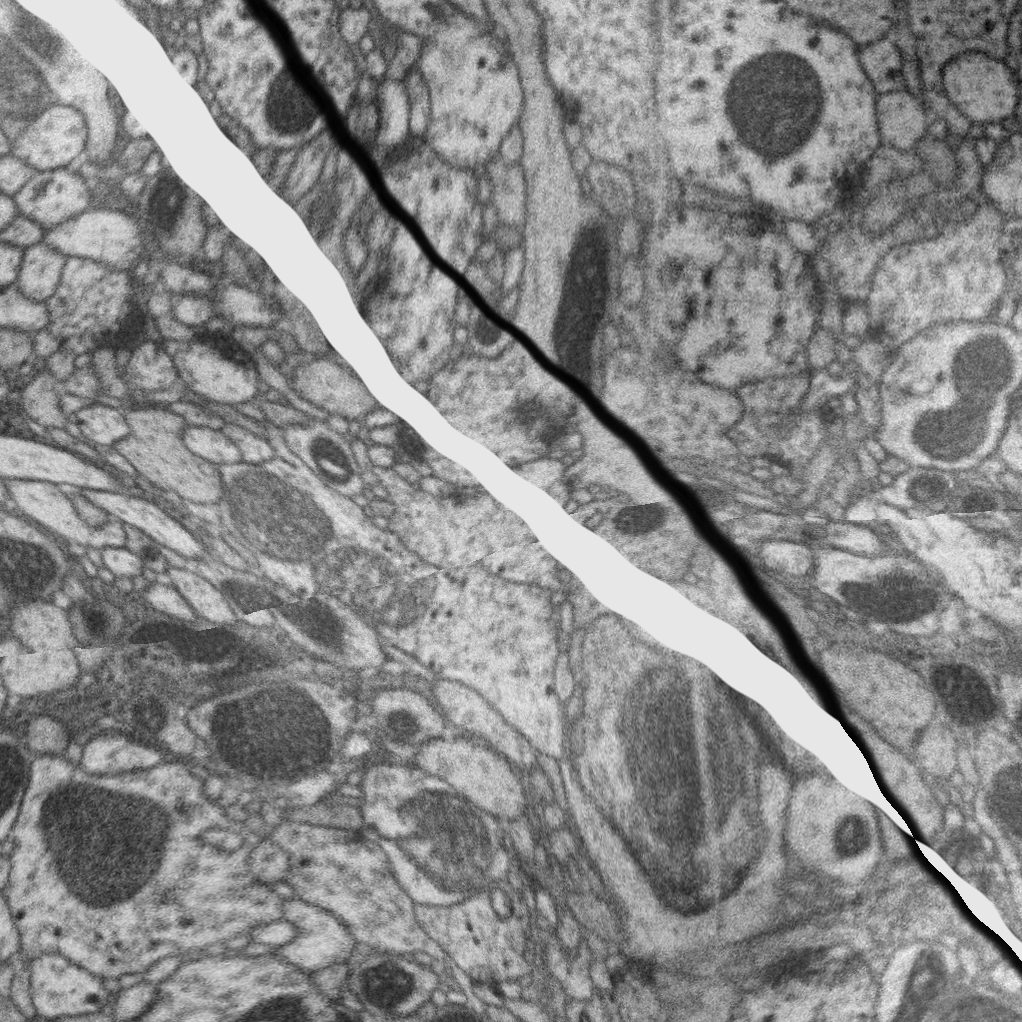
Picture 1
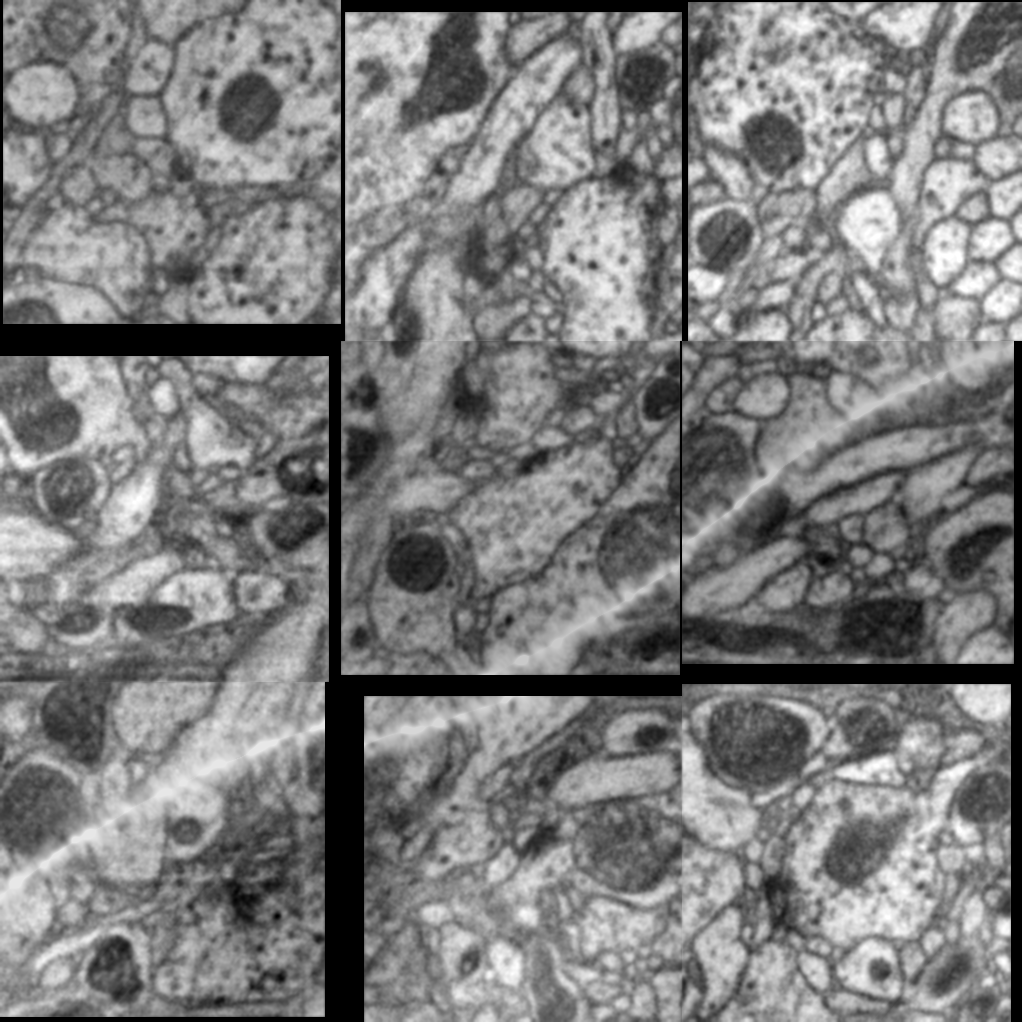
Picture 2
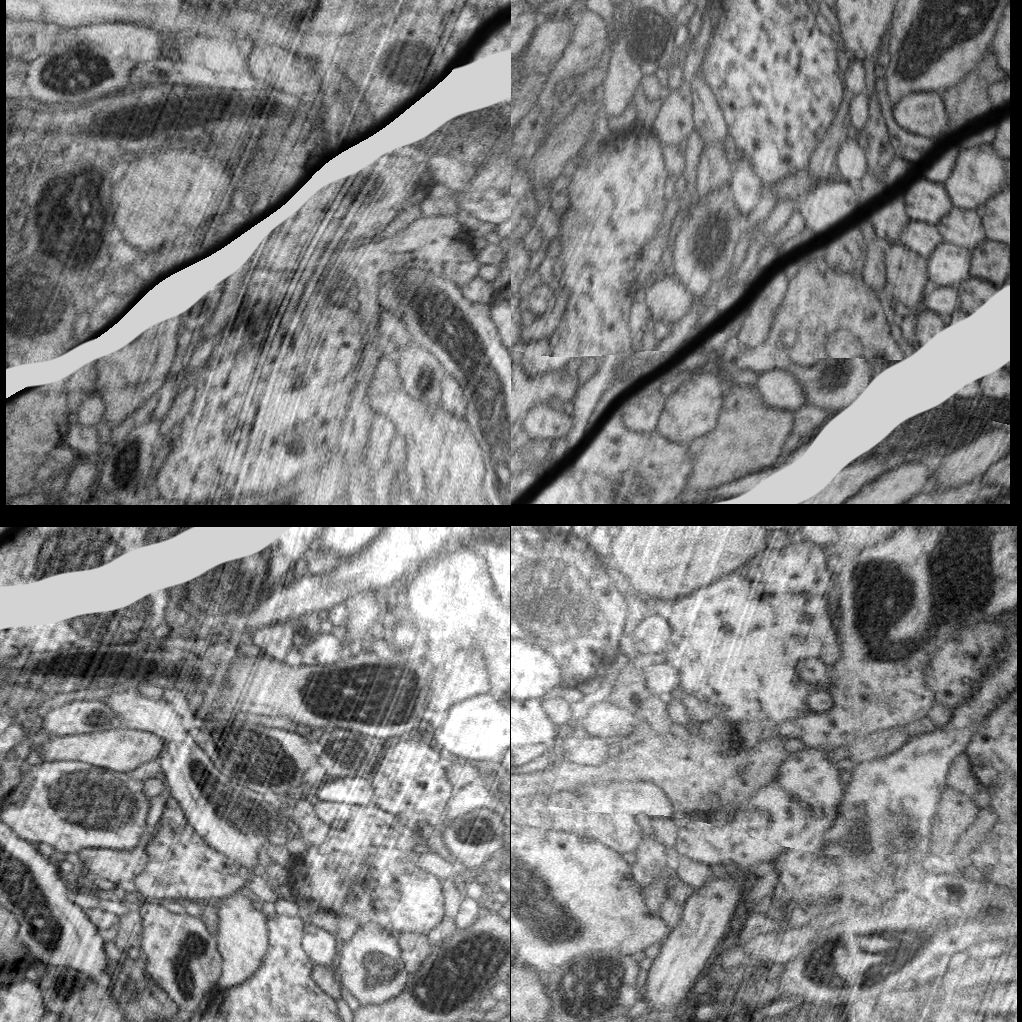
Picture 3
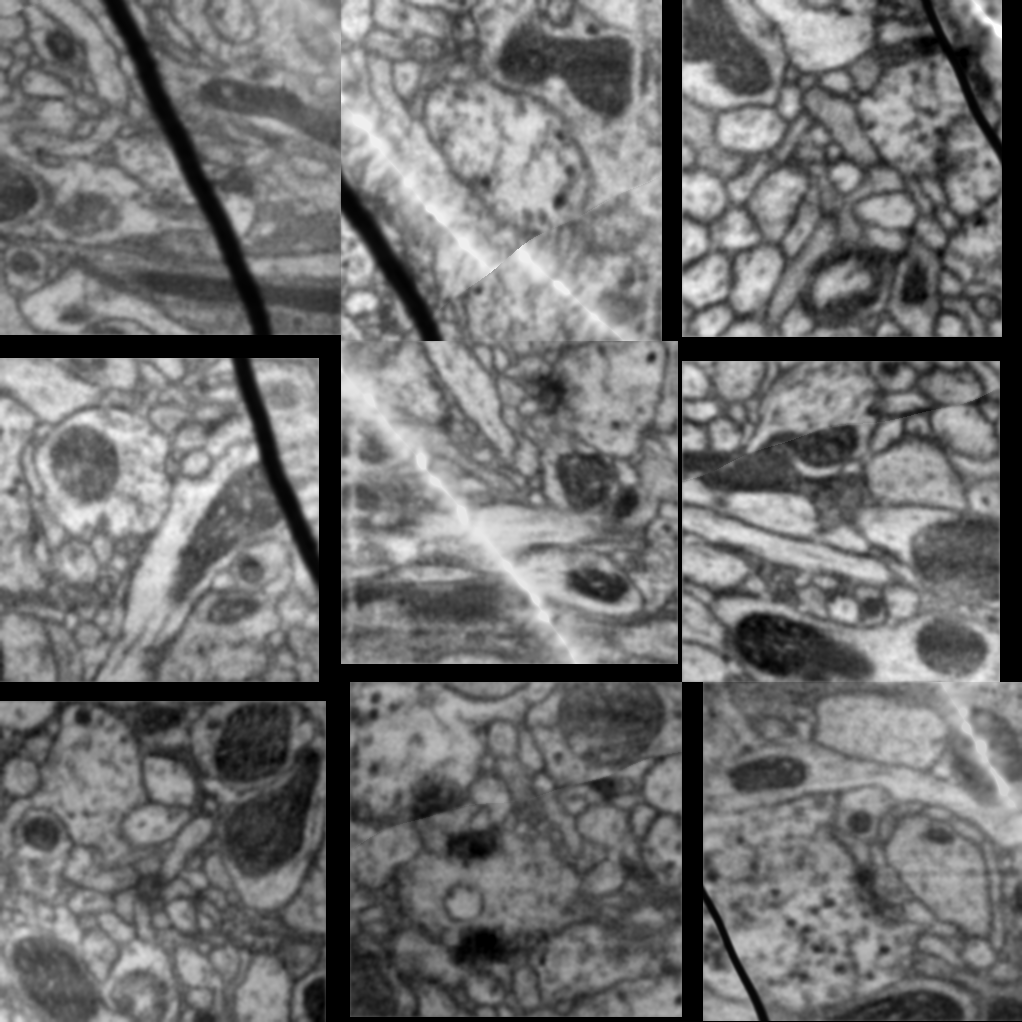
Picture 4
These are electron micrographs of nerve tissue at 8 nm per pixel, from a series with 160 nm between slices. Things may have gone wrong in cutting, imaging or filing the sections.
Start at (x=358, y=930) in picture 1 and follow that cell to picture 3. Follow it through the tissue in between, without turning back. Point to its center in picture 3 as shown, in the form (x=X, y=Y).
(x=186, y=867)

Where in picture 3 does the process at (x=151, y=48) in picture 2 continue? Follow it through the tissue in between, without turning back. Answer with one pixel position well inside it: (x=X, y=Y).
(x=649, y=638)

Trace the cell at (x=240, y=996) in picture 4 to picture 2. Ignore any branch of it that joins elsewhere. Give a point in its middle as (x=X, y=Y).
(x=721, y=954)

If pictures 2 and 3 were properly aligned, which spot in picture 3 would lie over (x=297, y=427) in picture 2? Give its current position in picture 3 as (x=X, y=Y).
(x=817, y=919)

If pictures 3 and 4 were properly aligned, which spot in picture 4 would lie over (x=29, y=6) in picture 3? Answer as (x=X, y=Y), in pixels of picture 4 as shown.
(x=633, y=537)

